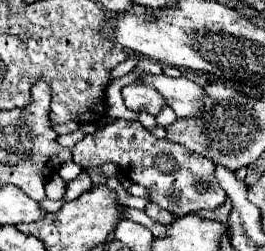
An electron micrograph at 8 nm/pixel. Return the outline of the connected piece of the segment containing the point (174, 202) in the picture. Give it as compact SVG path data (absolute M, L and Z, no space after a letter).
M115 119L103 129L85 135L85 139L73 147L73 161L81 169L99 167L107 161L119 165L123 171L127 171L133 183L139 183L151 191L151 201L169 209L175 217L183 217L199 209L215 209L225 203L225 191L217 185L213 161L195 155L183 145L157 139L139 121Z

